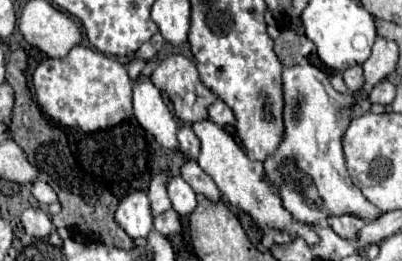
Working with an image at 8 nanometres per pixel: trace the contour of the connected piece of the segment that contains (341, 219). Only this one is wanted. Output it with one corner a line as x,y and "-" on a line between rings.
335,216
335,218
329,218
327,224
333,228
333,232
341,238
347,238
347,240
357,240
361,228
365,226
365,222
361,222
359,218
353,218
353,216

